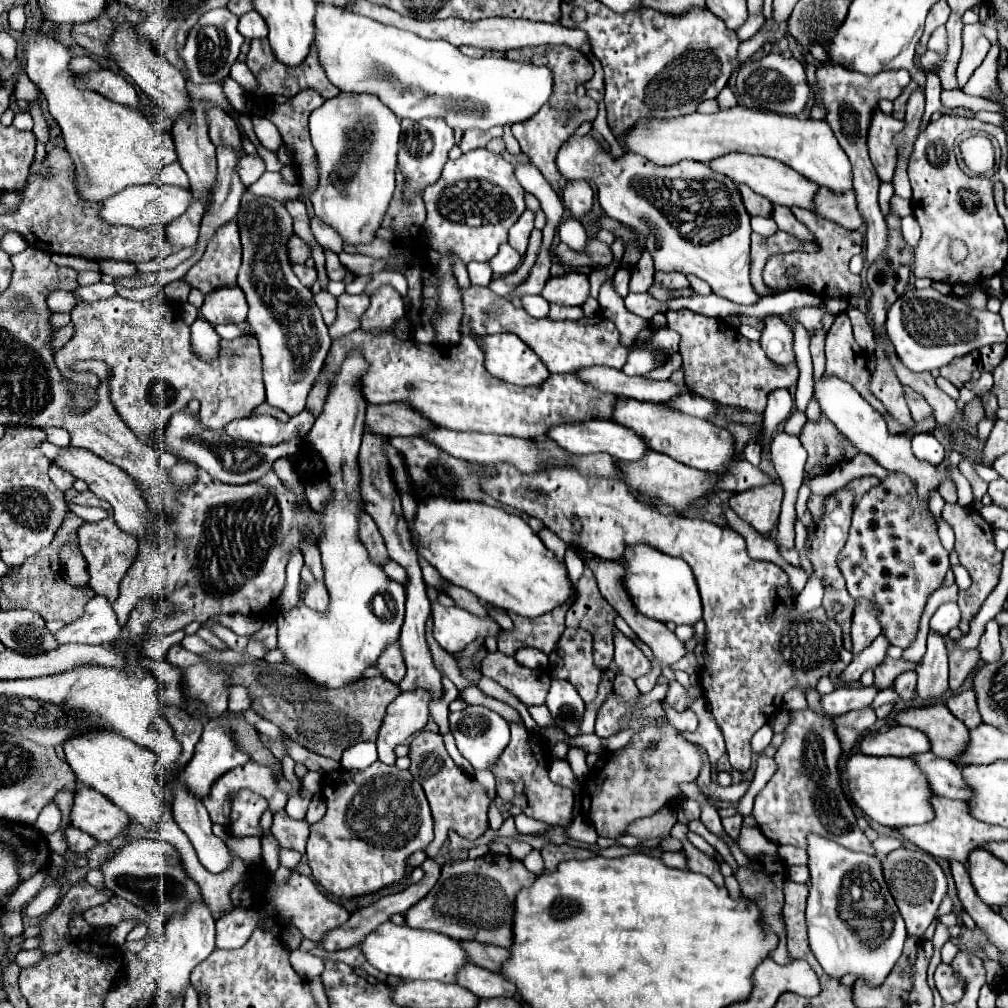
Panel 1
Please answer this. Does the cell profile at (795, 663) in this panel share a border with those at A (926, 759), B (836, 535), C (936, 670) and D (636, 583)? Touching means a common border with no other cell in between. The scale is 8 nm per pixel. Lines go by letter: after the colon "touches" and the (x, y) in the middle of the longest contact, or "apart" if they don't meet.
A: apart
B: touches (837, 622)
C: apart
D: touches (673, 556)

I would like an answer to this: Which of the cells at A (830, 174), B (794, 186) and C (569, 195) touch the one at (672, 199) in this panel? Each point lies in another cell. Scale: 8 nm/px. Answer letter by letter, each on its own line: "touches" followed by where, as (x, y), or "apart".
A: touches (664, 165)
B: touches (722, 174)
C: touches (577, 180)

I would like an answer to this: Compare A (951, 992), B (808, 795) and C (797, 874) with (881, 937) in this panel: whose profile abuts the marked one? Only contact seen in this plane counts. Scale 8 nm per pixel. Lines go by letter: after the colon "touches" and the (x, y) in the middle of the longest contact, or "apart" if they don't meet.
A: apart
B: touches (836, 843)
C: touches (809, 874)

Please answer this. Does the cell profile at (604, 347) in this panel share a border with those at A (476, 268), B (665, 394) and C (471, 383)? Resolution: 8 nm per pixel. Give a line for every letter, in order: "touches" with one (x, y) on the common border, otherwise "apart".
A: touches (479, 285)
B: touches (600, 365)
C: touches (561, 372)

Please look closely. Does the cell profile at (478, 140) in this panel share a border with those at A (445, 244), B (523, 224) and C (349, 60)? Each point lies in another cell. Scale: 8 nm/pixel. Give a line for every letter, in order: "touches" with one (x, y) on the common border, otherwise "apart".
A: touches (473, 149)
B: apart
C: touches (483, 129)

